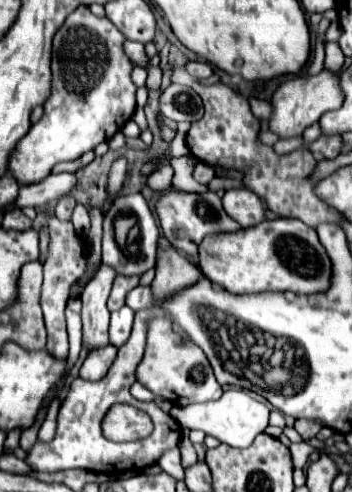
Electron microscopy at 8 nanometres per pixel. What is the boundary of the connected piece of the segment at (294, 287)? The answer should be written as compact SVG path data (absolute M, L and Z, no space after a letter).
M275 219L275 221L263 221L263 225L241 229L239 233L221 233L221 235L207 237L199 245L199 267L209 281L213 281L215 285L221 285L223 289L235 295L267 293L267 291L273 291L273 293L291 291L291 293L313 295L313 293L325 293L331 287L333 265L315 229L311 229L299 219Z

